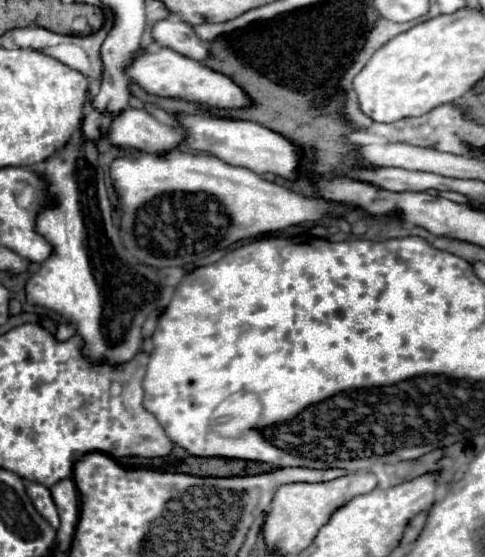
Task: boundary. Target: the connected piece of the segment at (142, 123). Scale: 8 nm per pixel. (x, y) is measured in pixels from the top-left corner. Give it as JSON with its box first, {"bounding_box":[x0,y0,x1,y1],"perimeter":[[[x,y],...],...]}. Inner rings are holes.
{"bounding_box":[107,108,183,152],"perimeter":[[[129,108],[111,124],[107,142],[139,152],[167,152],[167,148],[179,148],[183,136],[179,130],[157,122],[149,112]]]}

